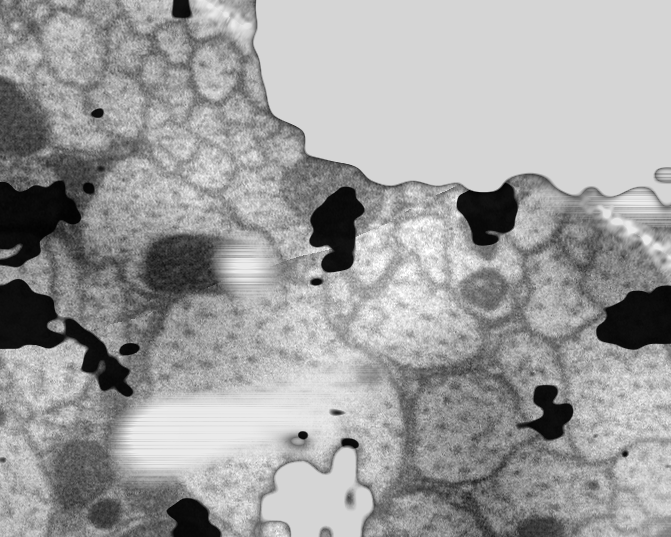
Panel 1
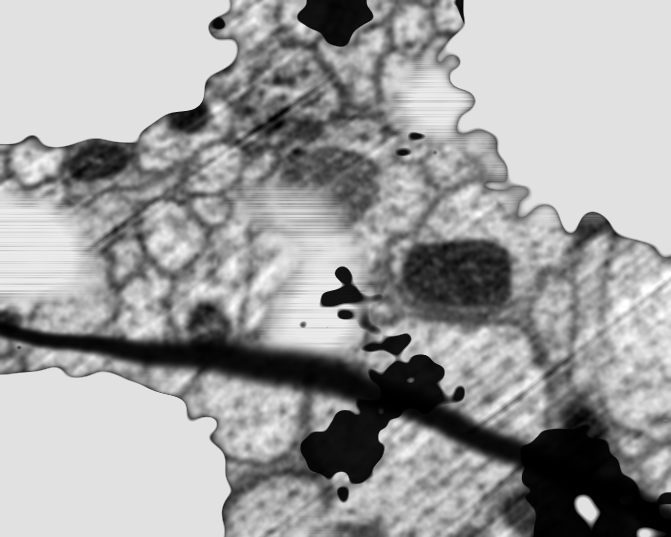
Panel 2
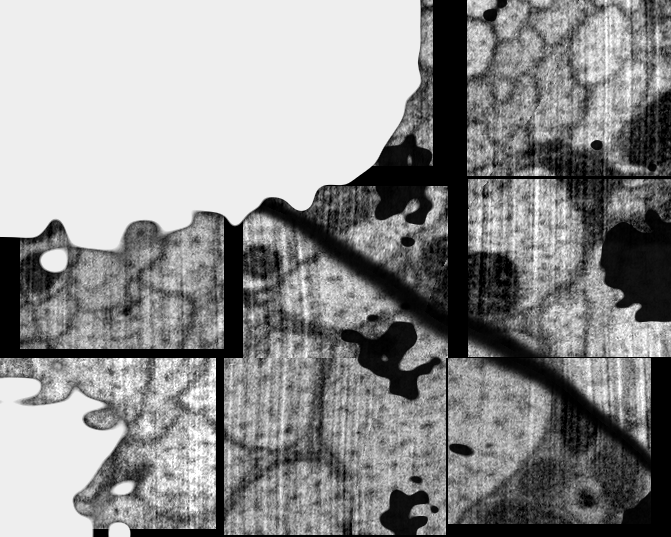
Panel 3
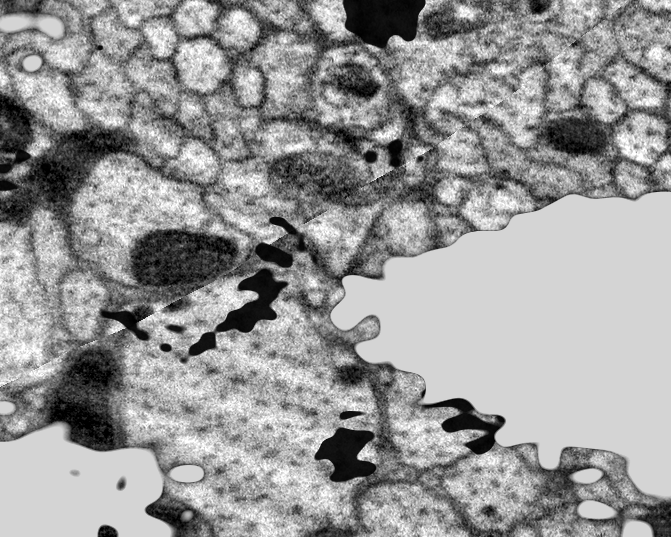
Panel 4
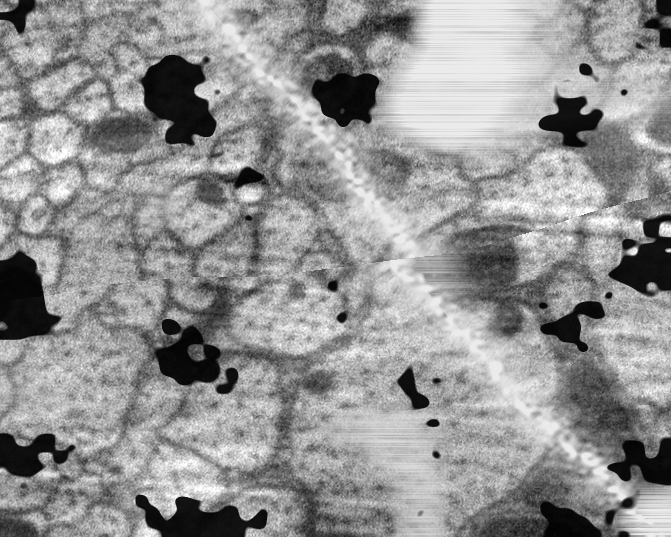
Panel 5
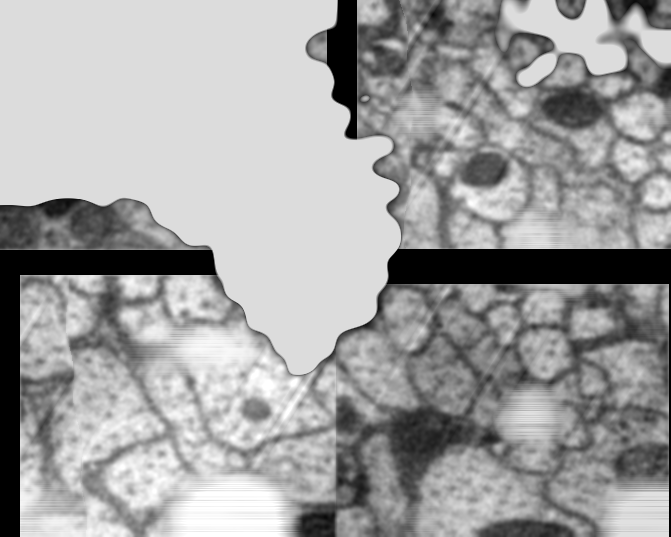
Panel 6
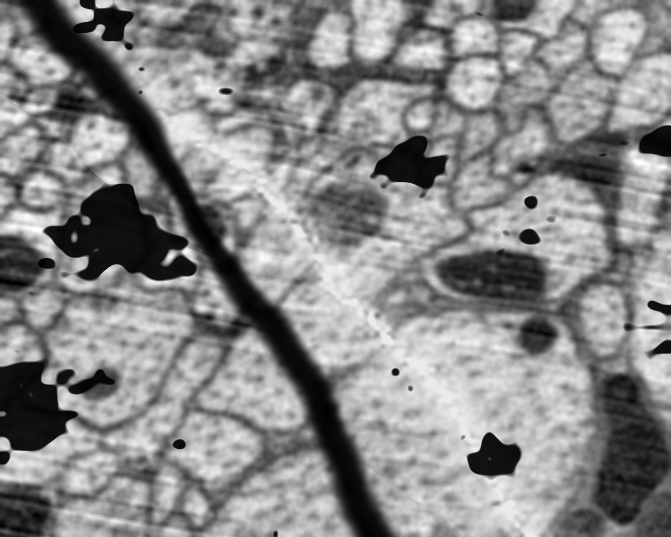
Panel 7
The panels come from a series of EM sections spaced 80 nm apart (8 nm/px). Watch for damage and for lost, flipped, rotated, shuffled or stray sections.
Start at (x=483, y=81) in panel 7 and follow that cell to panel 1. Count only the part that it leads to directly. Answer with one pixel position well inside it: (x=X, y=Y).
(x=216, y=68)

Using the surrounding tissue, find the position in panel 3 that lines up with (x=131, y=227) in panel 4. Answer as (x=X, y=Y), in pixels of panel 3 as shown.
(x=524, y=249)

